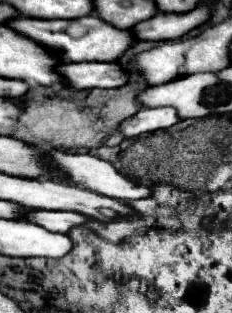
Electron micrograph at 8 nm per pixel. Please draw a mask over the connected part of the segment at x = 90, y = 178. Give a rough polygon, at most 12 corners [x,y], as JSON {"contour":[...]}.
{"contour":[[47,154],[75,184],[119,200],[149,198],[151,188],[91,154]]}

